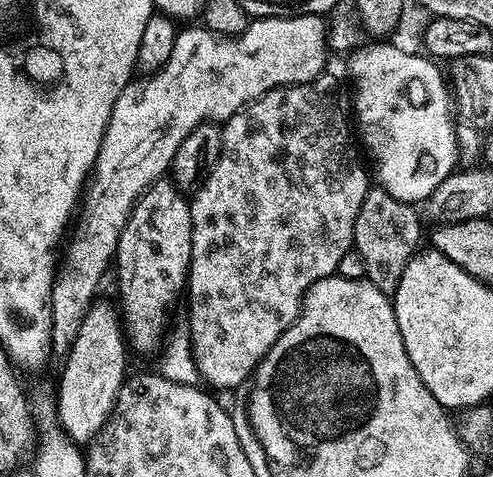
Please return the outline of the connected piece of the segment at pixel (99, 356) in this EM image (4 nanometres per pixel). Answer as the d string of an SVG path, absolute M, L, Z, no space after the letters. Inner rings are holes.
M93 301L86 312L72 346L66 351L65 358L68 359L60 374L58 413L64 430L77 444L91 442L112 414L120 386L126 377L124 369L128 366L129 351L126 349L121 315L113 303L112 307L110 303L100 301Z

